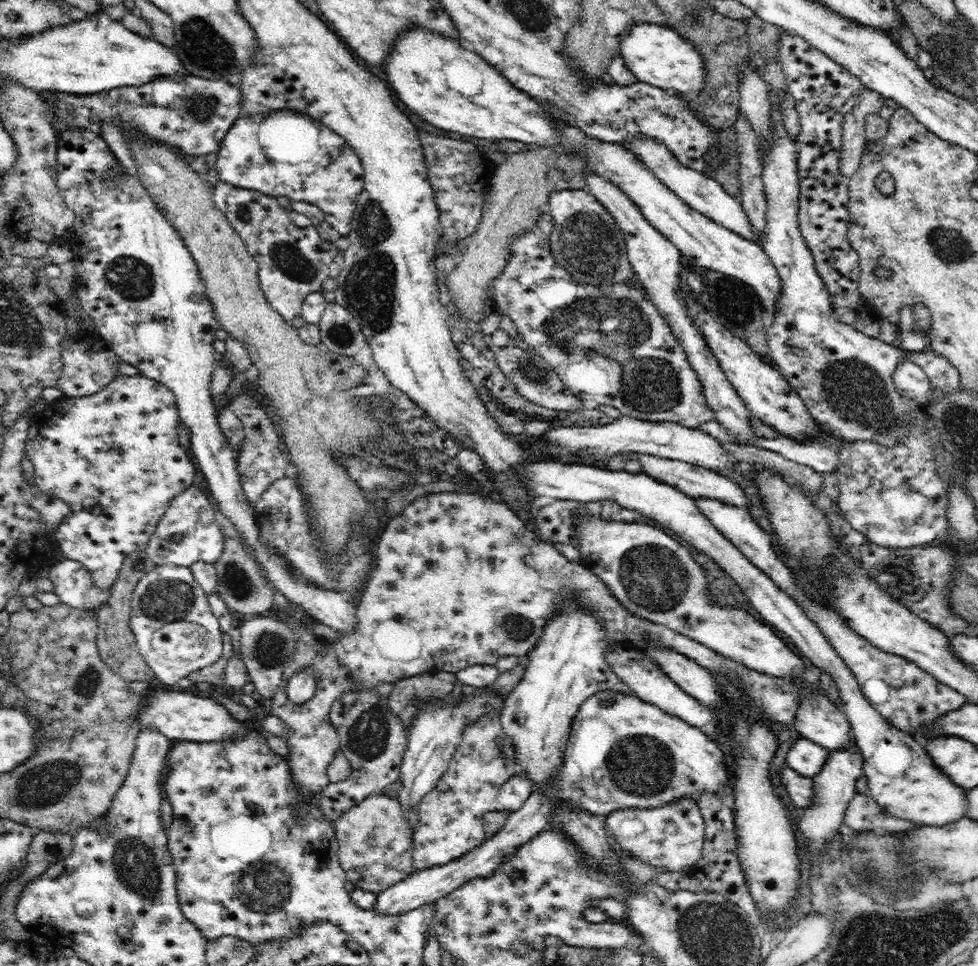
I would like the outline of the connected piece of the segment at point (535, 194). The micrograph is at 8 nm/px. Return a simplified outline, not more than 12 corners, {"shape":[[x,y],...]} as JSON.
{"shape":[[558,146],[510,153],[447,276],[453,311],[483,320],[517,235],[547,213]]}

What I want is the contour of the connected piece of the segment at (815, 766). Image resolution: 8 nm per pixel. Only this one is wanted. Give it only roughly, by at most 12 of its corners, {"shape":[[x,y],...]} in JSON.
{"shape":[[800,737],[786,765],[801,776],[817,776],[830,752]]}

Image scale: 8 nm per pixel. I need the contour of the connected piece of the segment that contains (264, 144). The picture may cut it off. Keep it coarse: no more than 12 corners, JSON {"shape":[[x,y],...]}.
{"shape":[[290,109],[238,117],[222,182],[322,209],[350,233],[364,188],[345,139]]}

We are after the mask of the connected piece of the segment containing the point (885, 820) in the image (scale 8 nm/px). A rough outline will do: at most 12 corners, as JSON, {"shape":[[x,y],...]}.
{"shape":[[868,793],[850,800],[854,832],[908,832],[922,826],[884,813]]}

